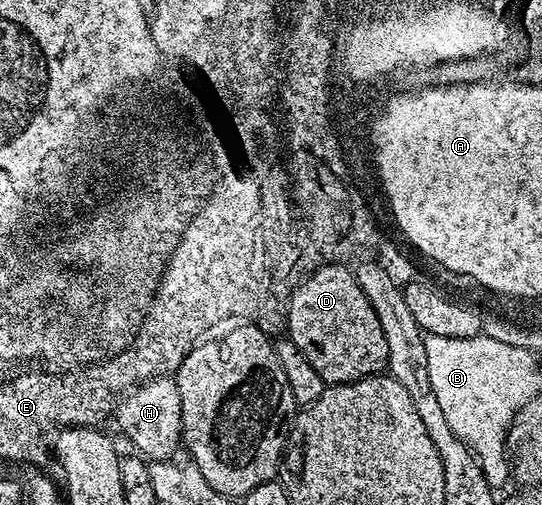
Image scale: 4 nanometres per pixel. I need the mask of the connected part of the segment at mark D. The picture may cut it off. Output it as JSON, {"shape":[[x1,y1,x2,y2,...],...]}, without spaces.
{"shape":[[329,263,322,265,315,272,307,274,304,280,305,284,299,288,299,286,293,287,290,295,286,300,286,332,287,339,294,342,294,346,298,346,298,350,302,350,302,354,306,358,306,362,310,362,310,366,314,366,314,370,318,370,318,374,323,378,325,385,331,386,333,384,349,384,355,380,361,380,367,376,375,376,385,371,388,363,388,351,386,350,386,334,382,334,382,325,378,322,378,314,370,302,366,298,366,294,362,292,359,284,356,282,355,275,346,268,343,263]]}

